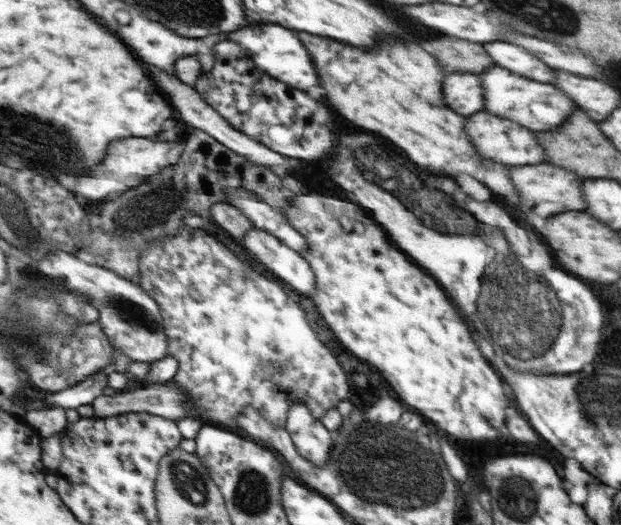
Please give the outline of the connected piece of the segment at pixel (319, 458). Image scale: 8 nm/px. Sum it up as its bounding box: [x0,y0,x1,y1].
[286,402,333,464]

